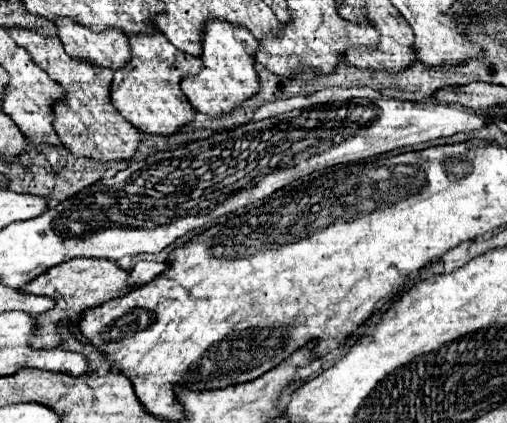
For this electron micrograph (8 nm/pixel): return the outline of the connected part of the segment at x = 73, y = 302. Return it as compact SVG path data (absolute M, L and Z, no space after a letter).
M69 259L61 265L55 265L53 269L47 269L41 277L35 277L29 281L29 285L23 285L19 291L29 295L43 295L51 297L55 301L55 307L37 315L37 333L33 333L33 349L53 349L59 345L57 327L67 321L77 321L85 309L97 307L113 297L121 297L129 291L127 287L129 273L123 271L119 265L107 259Z

